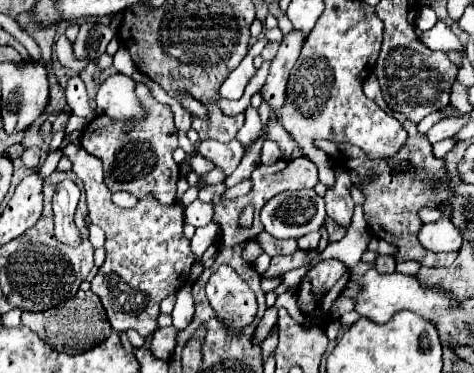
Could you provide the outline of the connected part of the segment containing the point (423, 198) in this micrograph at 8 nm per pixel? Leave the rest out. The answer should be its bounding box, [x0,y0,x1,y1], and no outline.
[317,74,457,266]

